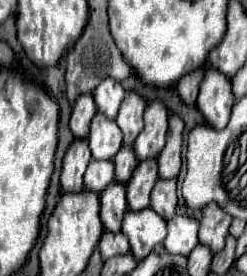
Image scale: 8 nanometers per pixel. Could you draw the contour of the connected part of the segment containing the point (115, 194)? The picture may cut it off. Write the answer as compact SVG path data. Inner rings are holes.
M111 184L111 188L107 188L107 192L103 192L101 198L101 220L105 230L109 232L119 232L121 230L121 222L123 216L127 212L127 198L125 198L127 190L125 184Z

